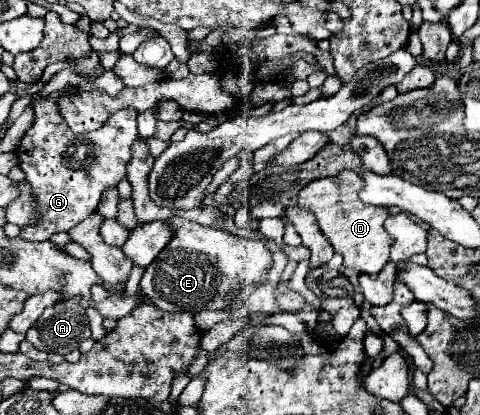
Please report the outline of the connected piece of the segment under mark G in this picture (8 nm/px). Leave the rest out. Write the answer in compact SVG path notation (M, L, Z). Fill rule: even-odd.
M58 92L40 100L34 106L34 122L24 134L16 156L20 168L26 174L26 182L32 186L32 202L38 212L34 224L22 226L22 236L32 242L48 240L54 232L68 232L84 218L96 212L102 192L108 186L116 186L124 176L132 158L132 144L140 140L136 126L136 110L120 110L108 118L96 132L74 134L68 130L60 112L56 112Z

